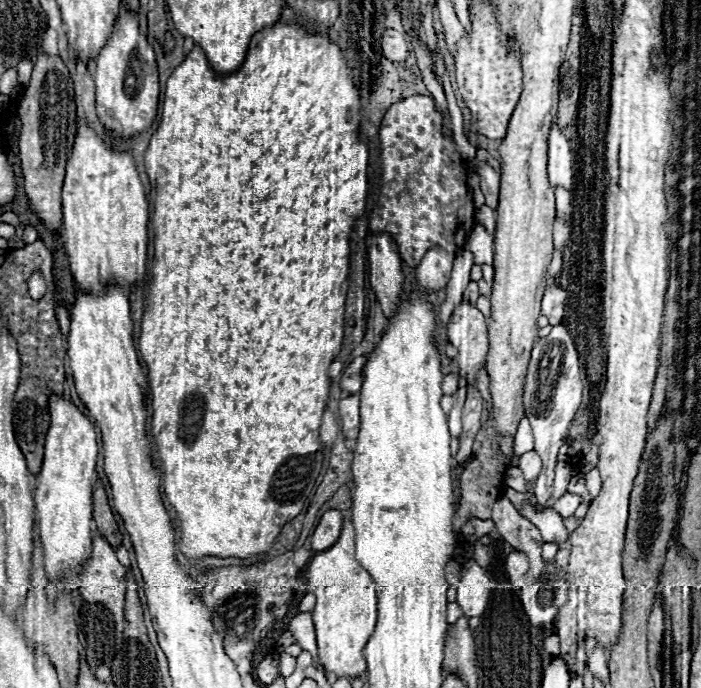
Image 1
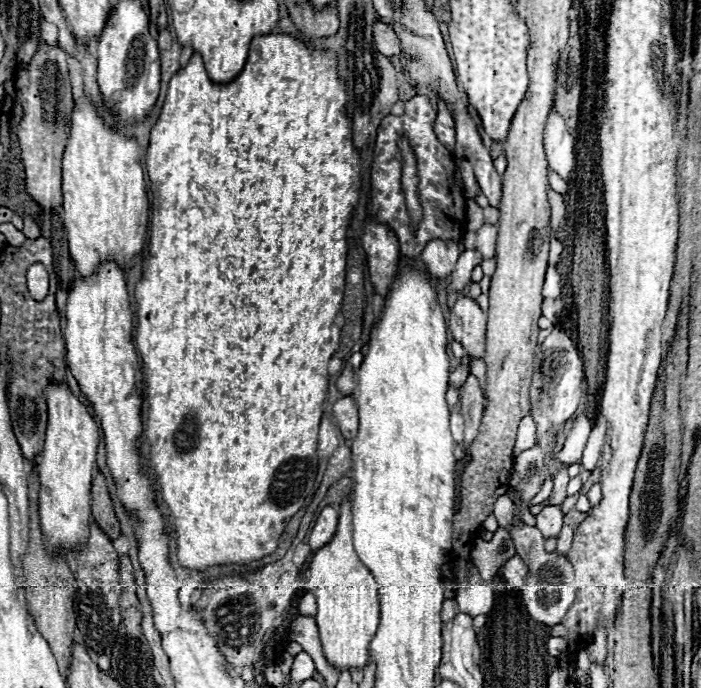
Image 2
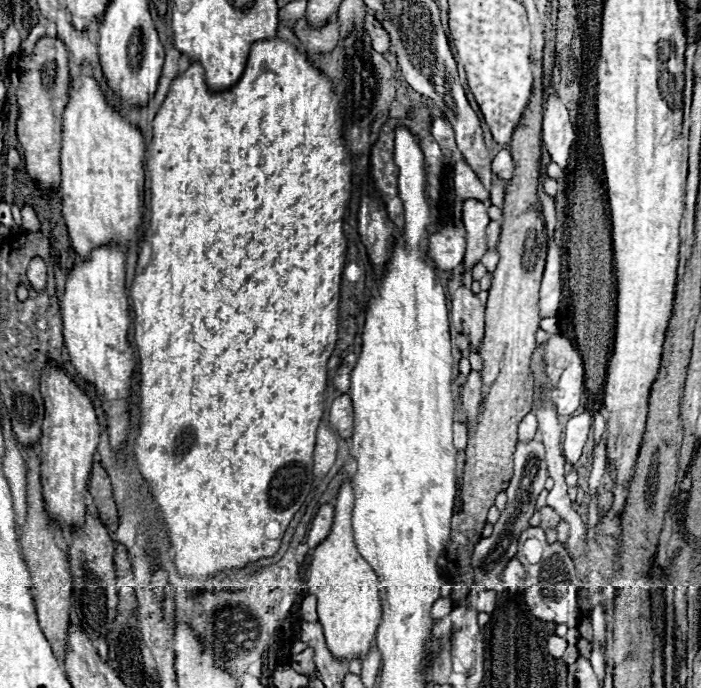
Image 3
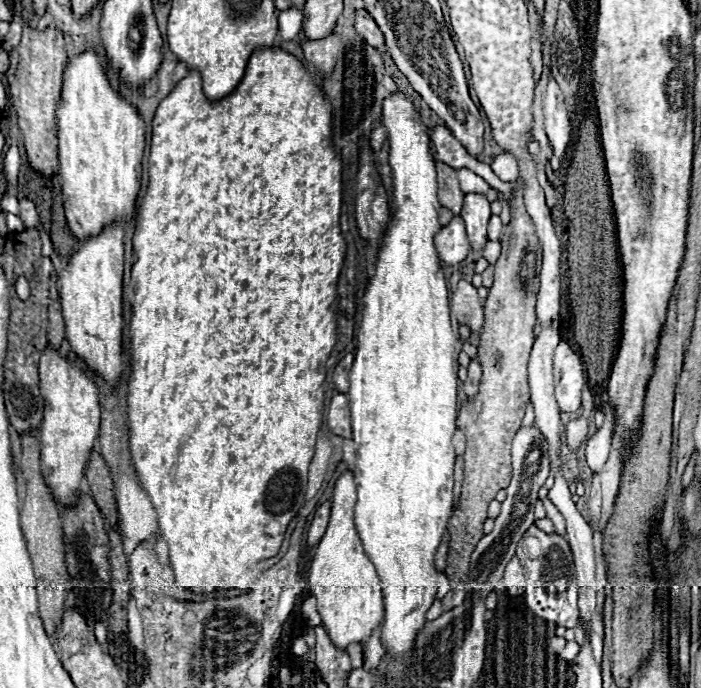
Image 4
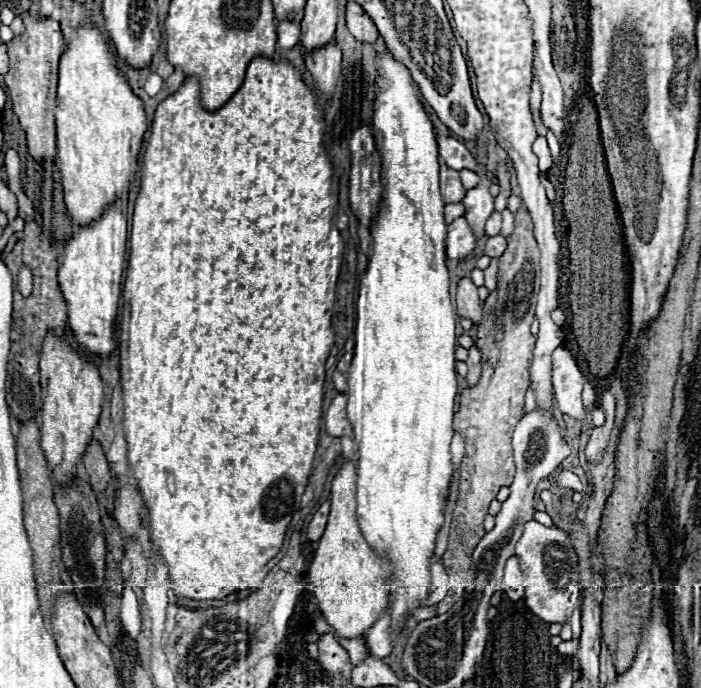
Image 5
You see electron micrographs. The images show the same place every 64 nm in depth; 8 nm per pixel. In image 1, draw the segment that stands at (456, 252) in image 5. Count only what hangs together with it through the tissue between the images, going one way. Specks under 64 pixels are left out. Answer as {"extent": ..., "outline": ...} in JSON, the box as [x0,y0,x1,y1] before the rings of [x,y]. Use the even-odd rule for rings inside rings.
{"extent":[416,246,456,292],"outline":[[[432,246],[424,254],[420,266],[416,268],[416,280],[418,280],[420,290],[436,292],[436,290],[444,288],[450,280],[454,258],[456,258],[454,252],[448,252],[440,246]]]}

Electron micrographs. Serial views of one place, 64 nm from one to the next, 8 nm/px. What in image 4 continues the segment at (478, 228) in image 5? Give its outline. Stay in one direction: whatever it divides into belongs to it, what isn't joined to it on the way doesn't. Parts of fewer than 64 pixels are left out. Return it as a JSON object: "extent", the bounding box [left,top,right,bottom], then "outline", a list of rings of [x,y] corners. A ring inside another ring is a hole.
{"extent":[460,194,492,250],"outline":[[[466,194],[460,216],[466,222],[466,232],[468,232],[472,250],[482,250],[488,242],[486,224],[492,216],[490,202],[486,200],[486,194]]]}

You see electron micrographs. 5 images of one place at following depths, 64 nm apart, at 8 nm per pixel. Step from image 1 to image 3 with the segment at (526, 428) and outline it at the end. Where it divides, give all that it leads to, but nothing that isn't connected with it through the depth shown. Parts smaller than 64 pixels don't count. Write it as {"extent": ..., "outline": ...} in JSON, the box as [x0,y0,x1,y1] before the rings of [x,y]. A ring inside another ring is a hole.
{"extent":[518,412,536,440],"outline":[[[528,412],[522,420],[522,424],[518,427],[518,436],[520,440],[530,440],[536,436],[536,414],[534,412]]]}

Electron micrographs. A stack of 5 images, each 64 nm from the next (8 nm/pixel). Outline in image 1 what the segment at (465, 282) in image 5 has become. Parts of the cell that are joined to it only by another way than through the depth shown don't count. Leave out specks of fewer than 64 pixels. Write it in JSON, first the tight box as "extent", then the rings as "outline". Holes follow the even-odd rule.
{"extent":[448,300,488,382],"outline":[[[462,300],[448,322],[448,340],[458,348],[458,356],[454,358],[454,372],[458,372],[466,382],[476,382],[476,372],[480,366],[484,366],[484,358],[488,352],[488,334],[486,334],[486,318],[482,312],[472,306],[470,302]]]}

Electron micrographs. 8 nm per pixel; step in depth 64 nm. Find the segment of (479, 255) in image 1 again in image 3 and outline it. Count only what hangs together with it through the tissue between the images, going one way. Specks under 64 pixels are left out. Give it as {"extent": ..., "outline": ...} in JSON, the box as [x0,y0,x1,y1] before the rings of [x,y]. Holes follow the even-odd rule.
{"extent":[486,220,500,248],"outline":[[[492,220],[486,228],[486,246],[492,248],[498,244],[498,238],[500,238],[500,222],[498,220]]]}

